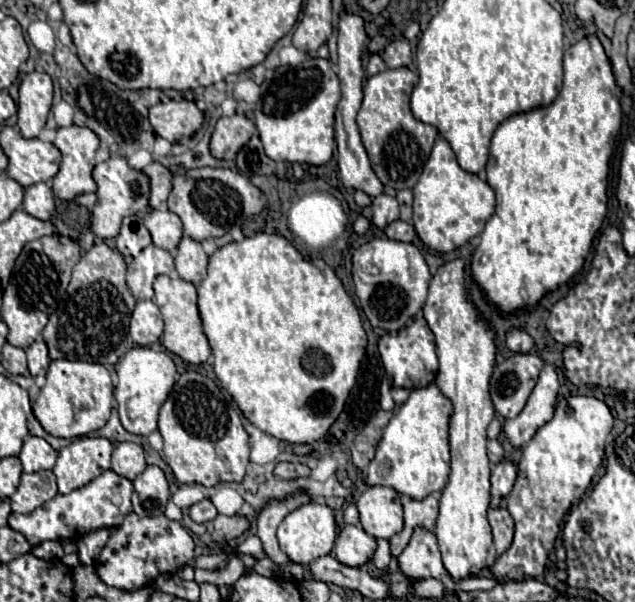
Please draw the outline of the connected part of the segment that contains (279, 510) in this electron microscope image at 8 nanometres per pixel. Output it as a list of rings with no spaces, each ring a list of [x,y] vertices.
[[[298,490],[296,494],[284,496],[284,498],[272,498],[268,500],[258,516],[256,516],[256,536],[262,540],[264,554],[274,562],[274,564],[288,564],[290,558],[280,550],[278,540],[276,540],[276,528],[280,520],[290,514],[294,508],[312,502],[312,496],[308,490]]]

